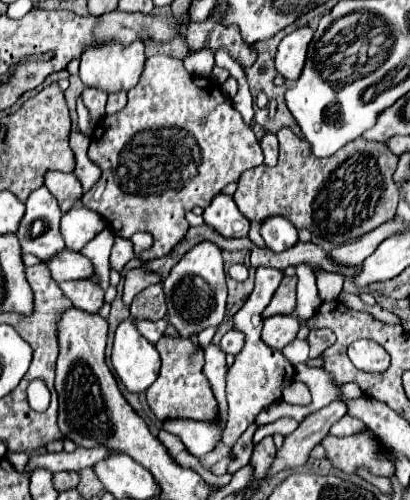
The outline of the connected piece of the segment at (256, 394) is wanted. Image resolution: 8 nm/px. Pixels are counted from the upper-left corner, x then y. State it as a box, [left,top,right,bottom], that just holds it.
[223,267,295,447]

